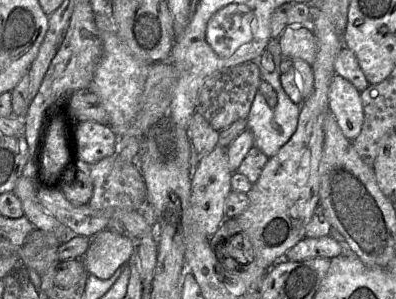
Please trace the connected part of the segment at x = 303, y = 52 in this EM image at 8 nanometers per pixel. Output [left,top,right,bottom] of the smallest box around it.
[278,25,317,65]

